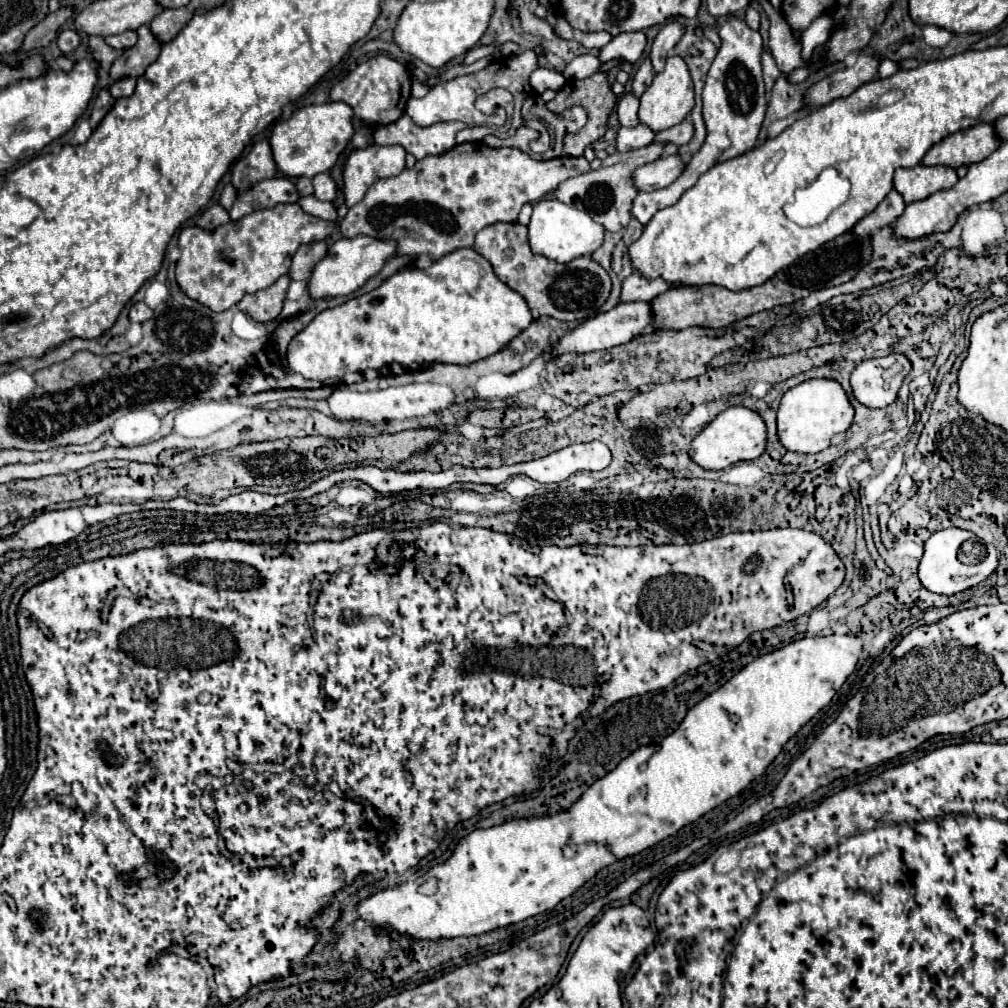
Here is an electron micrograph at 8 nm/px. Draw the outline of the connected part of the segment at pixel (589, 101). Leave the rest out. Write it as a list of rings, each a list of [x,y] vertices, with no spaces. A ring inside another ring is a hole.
[[[594,73],[594,75],[590,75],[588,79],[582,79],[582,81],[568,81],[568,83],[558,91],[556,99],[550,101],[550,103],[546,103],[546,105],[548,105],[548,109],[554,111],[554,113],[558,113],[558,111],[562,111],[562,109],[566,109],[566,107],[570,107],[570,105],[584,105],[584,107],[588,109],[588,113],[590,113],[588,125],[586,125],[582,131],[578,131],[576,135],[566,135],[566,137],[564,137],[564,155],[568,155],[568,157],[580,157],[580,155],[584,155],[584,149],[586,149],[588,145],[592,145],[594,141],[598,141],[600,137],[604,137],[608,117],[610,117],[610,113],[612,113],[612,109],[614,109],[614,105],[616,105],[616,95],[614,95],[612,89],[610,89],[608,73]]]

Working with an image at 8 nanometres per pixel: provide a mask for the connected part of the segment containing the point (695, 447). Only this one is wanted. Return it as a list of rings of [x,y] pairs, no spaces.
[[[728,407],[726,411],[718,413],[692,441],[688,455],[696,465],[702,469],[726,469],[738,461],[756,459],[762,455],[766,447],[766,425],[758,413],[746,407]]]

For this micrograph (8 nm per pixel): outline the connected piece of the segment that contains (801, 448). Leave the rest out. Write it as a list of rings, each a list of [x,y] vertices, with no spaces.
[[[810,379],[784,393],[778,409],[778,439],[788,451],[820,453],[832,443],[834,435],[844,433],[850,427],[852,417],[854,409],[840,383],[828,379]]]

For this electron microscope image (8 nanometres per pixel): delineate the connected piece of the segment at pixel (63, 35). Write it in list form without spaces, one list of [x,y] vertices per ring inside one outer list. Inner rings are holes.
[[[63,30],[57,36],[57,45],[65,55],[73,52],[80,44],[80,36],[74,30]]]

